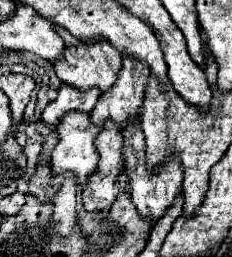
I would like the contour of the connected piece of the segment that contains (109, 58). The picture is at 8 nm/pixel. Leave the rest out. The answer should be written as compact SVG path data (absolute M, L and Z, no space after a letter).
M54 27L58 31L58 35L64 39L66 43L66 51L64 55L60 57L58 63L54 63L54 69L56 69L56 75L62 83L68 83L72 87L76 87L78 91L88 91L92 87L98 87L100 93L108 91L116 79L118 79L118 73L120 73L120 65L122 65L122 57L120 57L120 51L116 51L110 43L106 41L94 41L94 43L82 43L80 39L72 37L66 29L62 27Z

